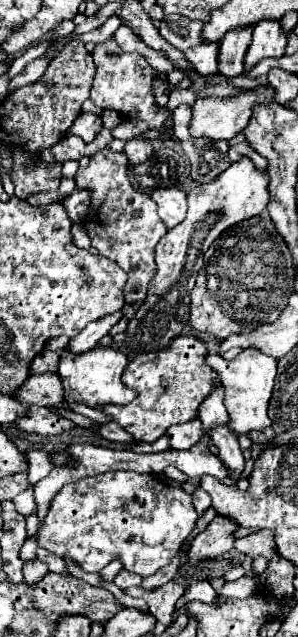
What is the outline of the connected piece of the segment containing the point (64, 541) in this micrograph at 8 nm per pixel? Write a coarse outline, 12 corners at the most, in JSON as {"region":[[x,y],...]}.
{"region":[[152,474],[62,486],[36,542],[100,572],[170,564],[198,514]]}

